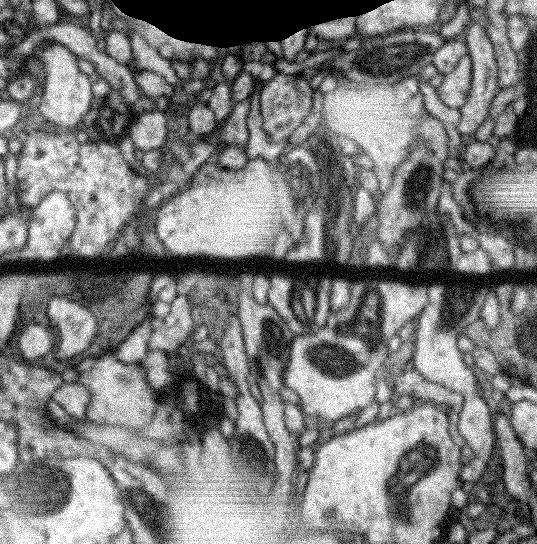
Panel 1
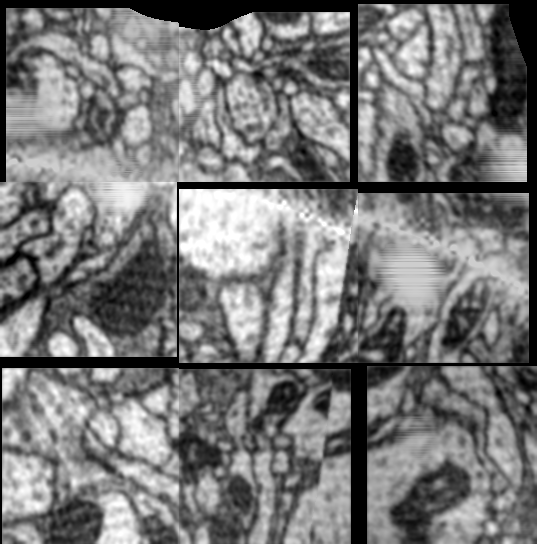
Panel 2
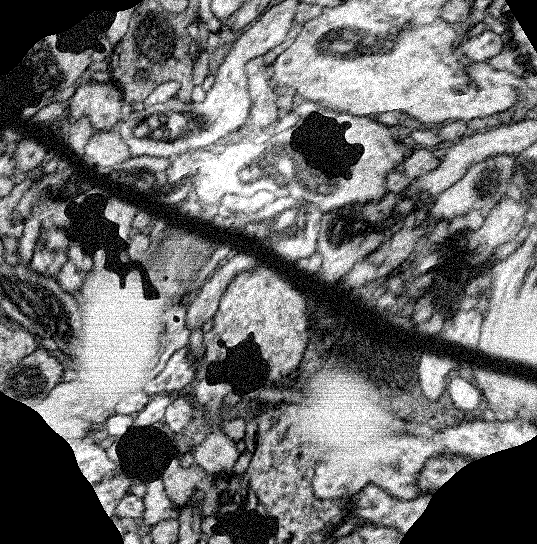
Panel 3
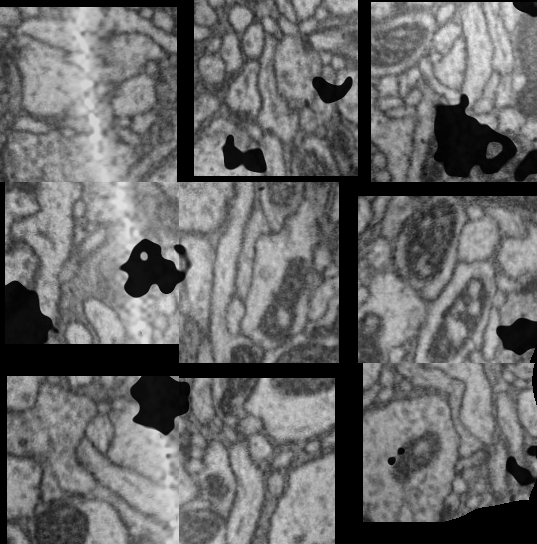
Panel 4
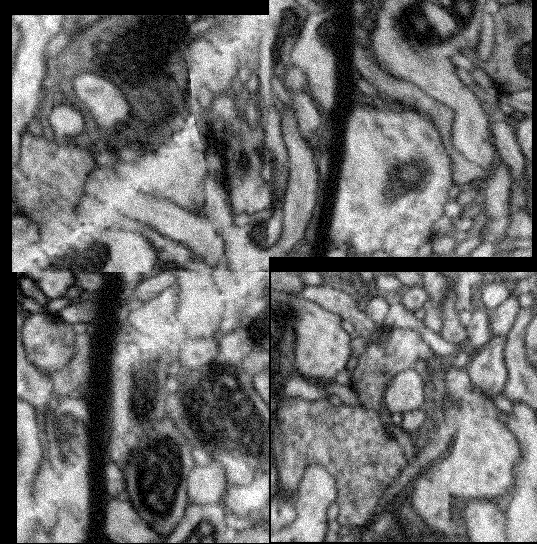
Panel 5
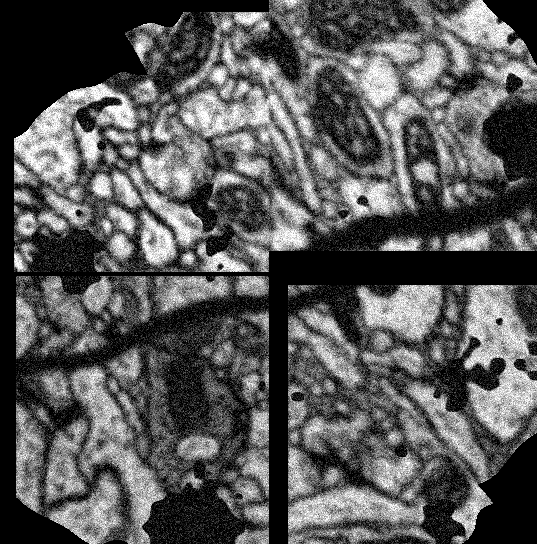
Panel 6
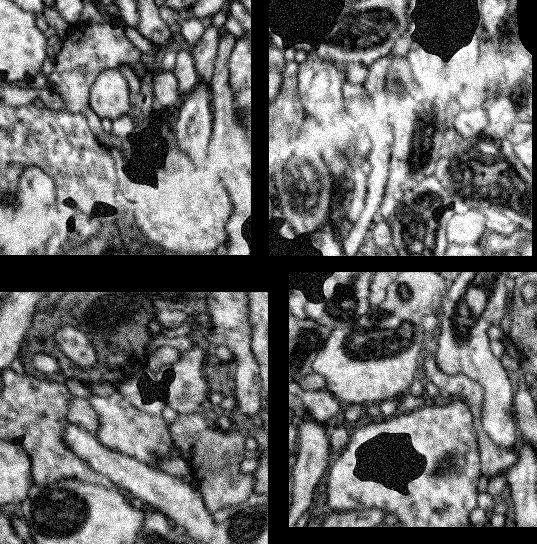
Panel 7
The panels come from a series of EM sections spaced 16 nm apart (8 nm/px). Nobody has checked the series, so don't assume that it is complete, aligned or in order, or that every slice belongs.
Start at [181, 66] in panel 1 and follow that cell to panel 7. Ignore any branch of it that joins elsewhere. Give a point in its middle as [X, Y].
[128, 4]

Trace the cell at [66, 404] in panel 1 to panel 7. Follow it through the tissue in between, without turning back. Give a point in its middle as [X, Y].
[81, 411]

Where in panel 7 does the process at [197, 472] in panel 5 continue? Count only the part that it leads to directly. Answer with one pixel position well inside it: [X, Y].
[463, 229]

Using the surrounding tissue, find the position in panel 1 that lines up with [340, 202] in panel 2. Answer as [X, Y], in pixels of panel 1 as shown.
[338, 189]

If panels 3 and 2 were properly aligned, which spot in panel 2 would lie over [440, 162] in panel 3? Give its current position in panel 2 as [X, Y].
[272, 474]

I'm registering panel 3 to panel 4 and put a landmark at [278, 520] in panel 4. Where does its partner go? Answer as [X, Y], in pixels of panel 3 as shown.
[485, 109]

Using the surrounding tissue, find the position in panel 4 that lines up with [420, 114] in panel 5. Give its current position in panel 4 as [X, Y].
[438, 395]

